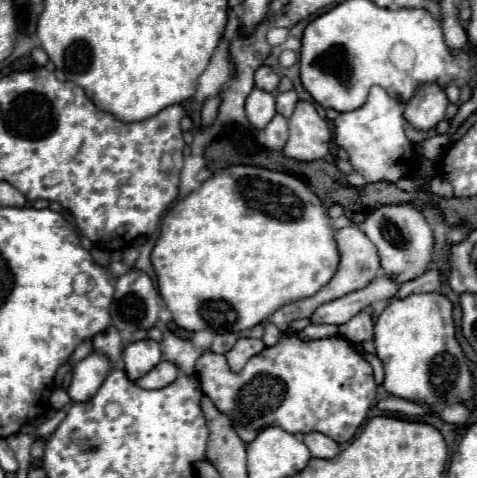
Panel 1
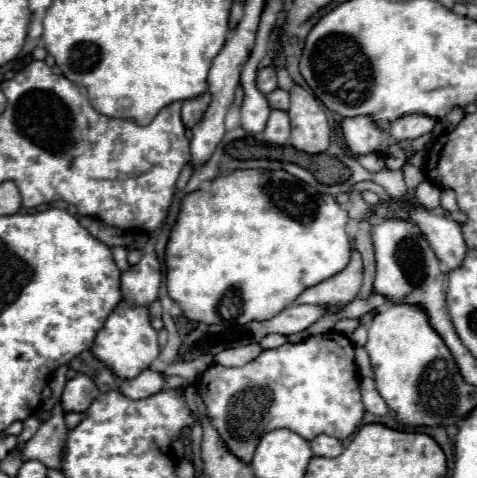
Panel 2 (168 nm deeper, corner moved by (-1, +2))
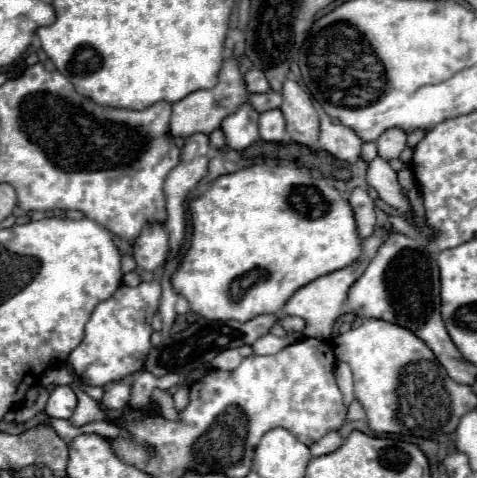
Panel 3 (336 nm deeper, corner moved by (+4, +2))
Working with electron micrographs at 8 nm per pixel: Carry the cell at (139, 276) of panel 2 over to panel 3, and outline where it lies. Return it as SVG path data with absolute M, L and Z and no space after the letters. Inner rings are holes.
M148 223L144 225L140 237L134 243L134 261L138 263L138 269L144 271L158 271L168 253L168 233L162 223Z

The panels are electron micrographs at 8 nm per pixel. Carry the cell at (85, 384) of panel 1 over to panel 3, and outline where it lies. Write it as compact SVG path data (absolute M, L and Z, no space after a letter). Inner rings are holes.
M64 385L64 387L54 387L54 391L50 391L48 395L48 403L46 403L46 415L54 417L54 419L70 419L74 409L76 409L76 395L74 391Z

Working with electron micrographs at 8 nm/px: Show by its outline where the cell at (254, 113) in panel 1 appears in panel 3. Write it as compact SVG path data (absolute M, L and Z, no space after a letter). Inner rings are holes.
M244 103L234 115L222 121L222 131L226 145L234 151L244 151L258 141L258 117L260 113L252 109L250 103Z

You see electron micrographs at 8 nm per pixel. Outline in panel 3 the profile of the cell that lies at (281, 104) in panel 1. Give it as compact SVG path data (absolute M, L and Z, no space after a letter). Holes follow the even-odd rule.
M266 91L262 95L250 95L248 97L248 103L258 113L264 113L264 111L270 111L270 109L278 109L282 105L282 95L280 93L274 93L274 91Z

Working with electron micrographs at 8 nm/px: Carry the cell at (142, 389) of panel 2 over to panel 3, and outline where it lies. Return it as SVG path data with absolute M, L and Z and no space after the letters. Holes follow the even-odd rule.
M110 383L104 385L104 397L102 397L102 407L106 411L116 411L126 407L130 401L130 385L126 383Z

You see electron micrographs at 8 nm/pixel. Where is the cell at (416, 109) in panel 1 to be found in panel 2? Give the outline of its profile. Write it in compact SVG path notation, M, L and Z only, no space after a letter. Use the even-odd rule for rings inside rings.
M407 115L407 117L399 117L397 121L393 121L389 129L391 129L393 139L405 141L405 139L417 139L425 133L431 133L435 123L437 121L427 115Z

